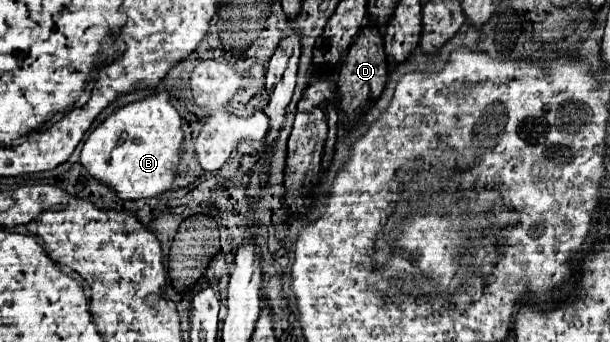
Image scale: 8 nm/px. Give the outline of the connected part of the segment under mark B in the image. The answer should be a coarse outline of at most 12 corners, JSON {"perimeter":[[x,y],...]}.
{"perimeter":[[163,89],[117,107],[81,165],[121,199],[173,187],[183,131]]}

